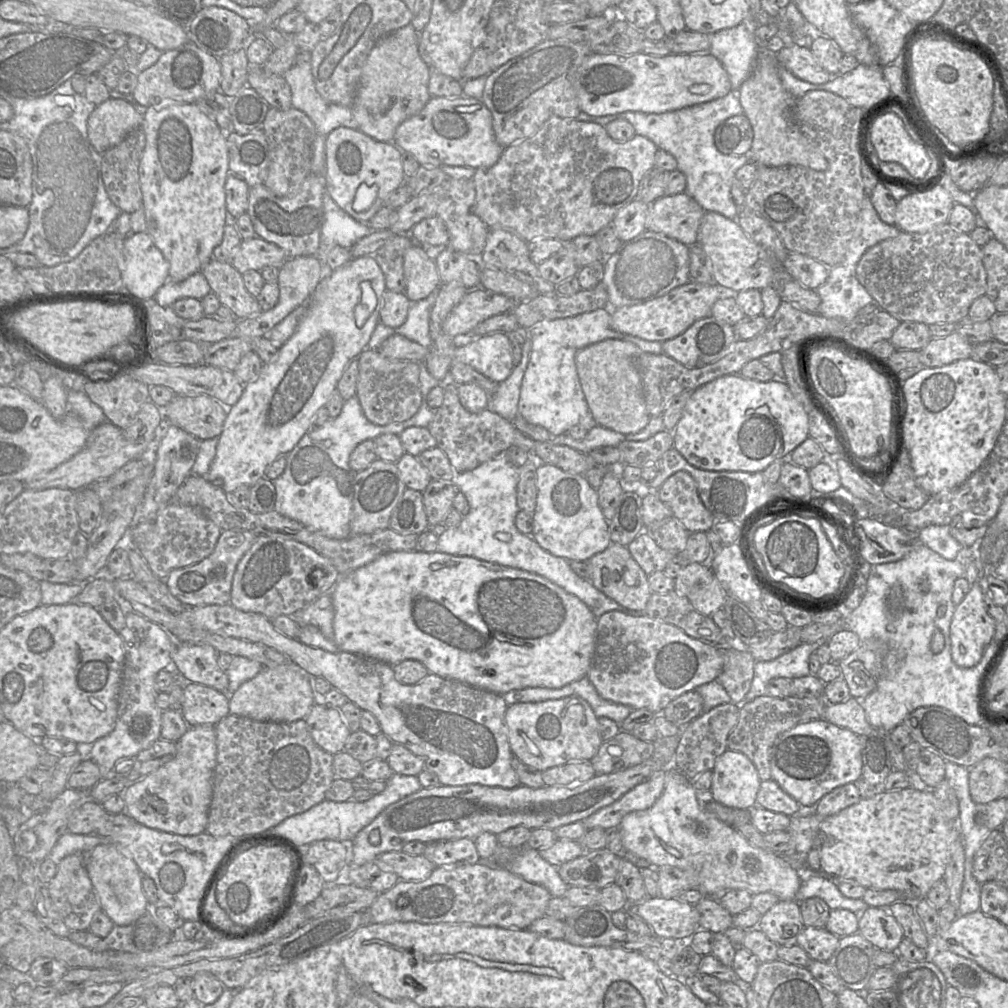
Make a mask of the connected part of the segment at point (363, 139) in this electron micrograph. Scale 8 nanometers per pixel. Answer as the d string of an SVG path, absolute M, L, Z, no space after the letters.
M347 127L336 128L326 136L326 191L357 221L369 223L387 196L406 180L402 152L393 142L380 142Z

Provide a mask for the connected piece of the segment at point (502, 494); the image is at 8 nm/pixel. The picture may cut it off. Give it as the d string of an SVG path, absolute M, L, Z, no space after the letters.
M506 450L473 470L455 474L453 483L466 497L470 509L457 526L447 528L438 536L437 551L457 556L470 556L541 575L578 597L591 609L597 619L612 610L631 616L644 614L627 609L607 597L589 580L578 576L571 569L569 561L550 554L531 535L525 535L517 529L515 518L520 510L517 505L517 484L520 474L526 471L535 472L543 464L545 463L537 456L529 455L524 465L516 467L508 461Z

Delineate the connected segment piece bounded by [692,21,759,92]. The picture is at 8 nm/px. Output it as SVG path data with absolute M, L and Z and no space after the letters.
M750 21L742 22L733 28L720 30L712 35L710 50L692 53L697 55L707 55L710 53L716 57L729 76L733 92L738 92L741 85L750 77L759 54L759 43L753 34L754 26L755 21Z

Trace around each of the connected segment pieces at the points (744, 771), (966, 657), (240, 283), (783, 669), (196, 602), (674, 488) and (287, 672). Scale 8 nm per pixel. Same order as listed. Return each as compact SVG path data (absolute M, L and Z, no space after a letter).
M727 749L712 769L713 800L731 808L752 809L761 780L753 762L743 753Z
M975 582L963 601L955 607L950 625L951 657L960 668L972 668L981 660L995 633L995 620L987 613L983 592Z
M213 258L201 272L221 304L229 307L237 320L255 316L262 311L257 298L247 291L243 275L231 263Z
M819 639L813 643L800 643L794 649L769 661L755 661L751 687L743 702L766 695L766 686L773 678L799 678L810 674L809 657L828 639Z
M223 530L214 551L208 557L191 566L175 569L168 574L164 582L170 593L186 607L229 603L237 564L257 537L258 534L247 530Z
M688 472L672 474L656 494L690 533L707 532L714 525L715 518L700 499L696 482Z
M291 661L273 668L263 667L254 678L244 682L230 695L229 714L255 721L294 722L299 719L305 719L317 700L317 695L314 691L314 681L317 677L312 677L309 680L309 676L302 668Z

